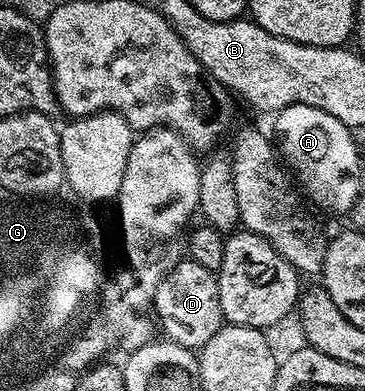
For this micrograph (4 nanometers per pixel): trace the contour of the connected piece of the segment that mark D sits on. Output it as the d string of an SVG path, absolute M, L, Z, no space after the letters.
M192 258L183 259L183 263L174 263L160 281L152 311L158 314L158 319L162 322L162 331L166 334L163 336L169 342L191 349L201 349L205 343L212 341L212 337L216 337L216 333L224 325L220 309L218 276Z

